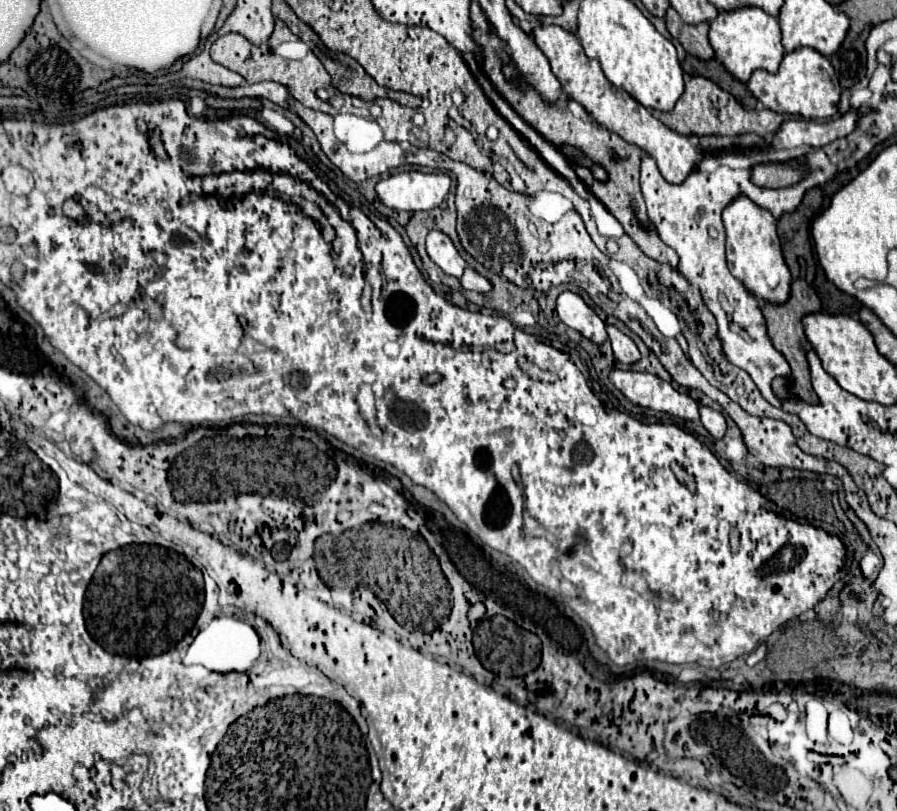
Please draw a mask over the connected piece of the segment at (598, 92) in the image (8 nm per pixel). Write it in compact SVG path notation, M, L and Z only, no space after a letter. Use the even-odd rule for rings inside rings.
M548 25L548 27L536 27L532 31L532 39L538 45L538 49L548 57L552 73L562 83L564 93L572 101L580 103L604 129L618 133L628 143L634 143L642 151L652 155L666 181L682 183L686 179L686 175L690 171L694 171L696 163L704 155L704 147L692 145L686 135L678 135L678 133L670 131L656 117L652 117L652 113L648 109L644 109L638 101L634 101L628 93L624 93L622 89L616 89L600 71L600 63L594 59L586 59L584 49L574 33L564 31L558 25Z

